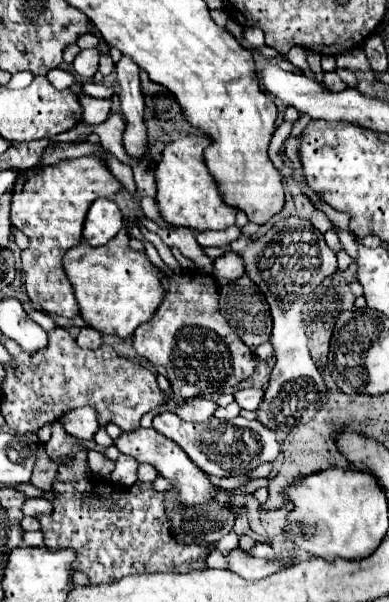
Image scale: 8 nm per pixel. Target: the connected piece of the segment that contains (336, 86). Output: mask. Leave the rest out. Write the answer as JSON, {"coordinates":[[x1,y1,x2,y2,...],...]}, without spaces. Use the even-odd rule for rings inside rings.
{"coordinates":[[335,71,324,72,323,82,331,92,341,92,341,90,345,90,345,88,347,88,347,84,345,84,337,74,335,74]]}

